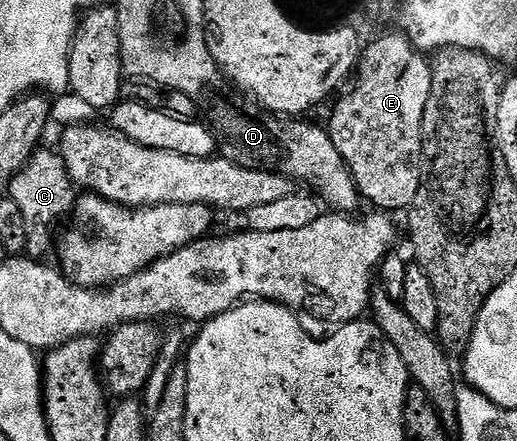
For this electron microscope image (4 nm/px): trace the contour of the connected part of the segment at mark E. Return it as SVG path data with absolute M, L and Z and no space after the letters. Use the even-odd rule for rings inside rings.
M394 30L388 36L379 36L371 45L362 49L357 71L354 73L355 85L348 96L343 96L331 112L329 131L331 141L347 163L347 169L355 179L360 197L371 203L372 209L388 214L402 213L410 209L423 173L423 119L425 102L429 102L431 89L431 60L420 52L402 31Z

